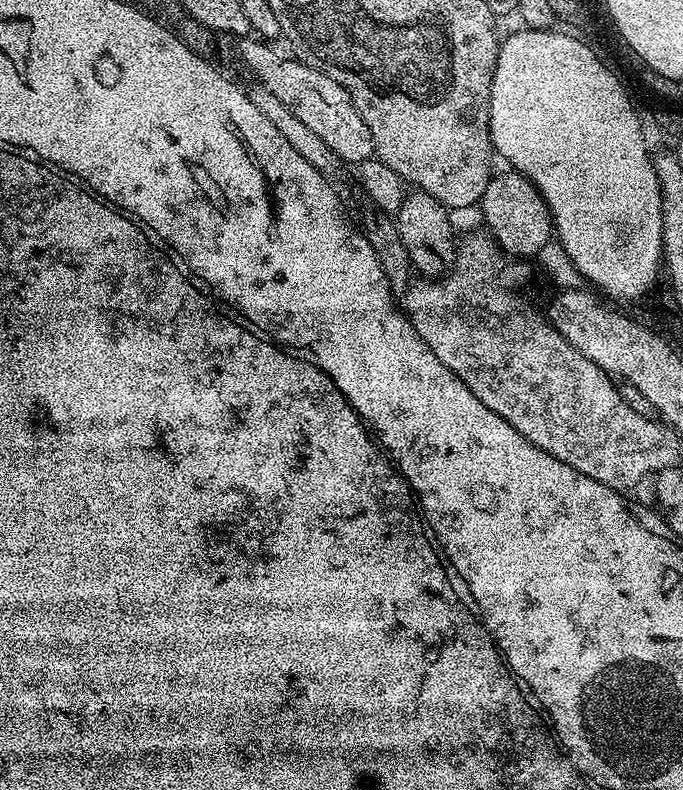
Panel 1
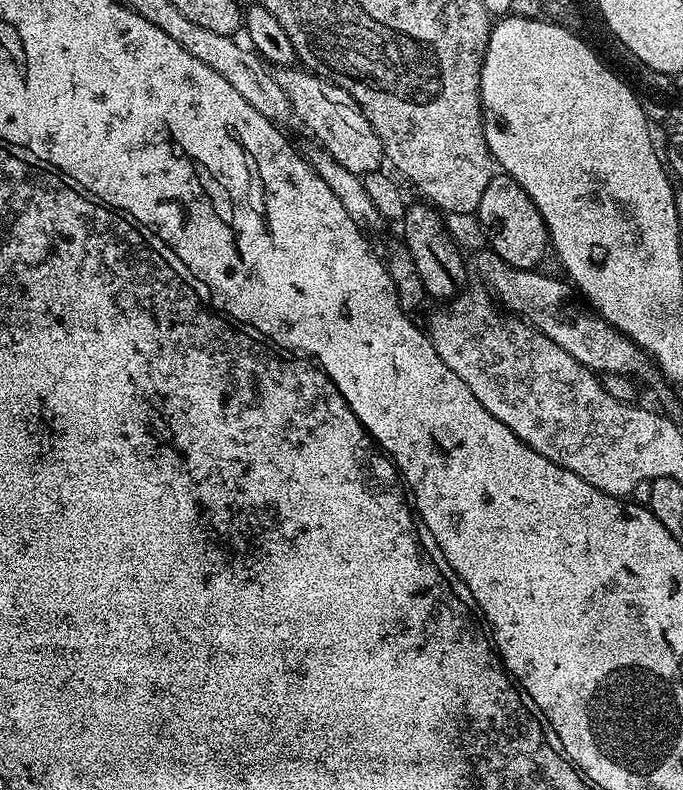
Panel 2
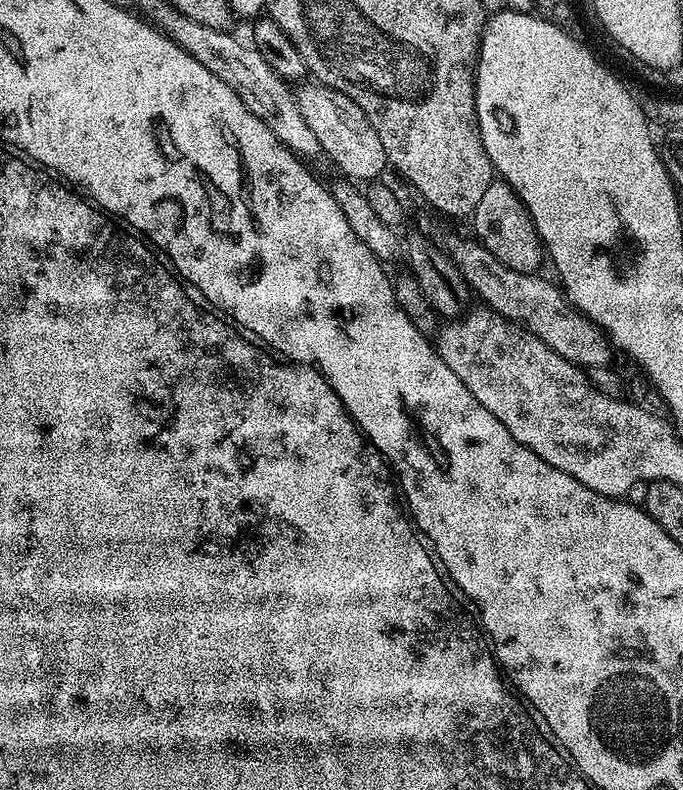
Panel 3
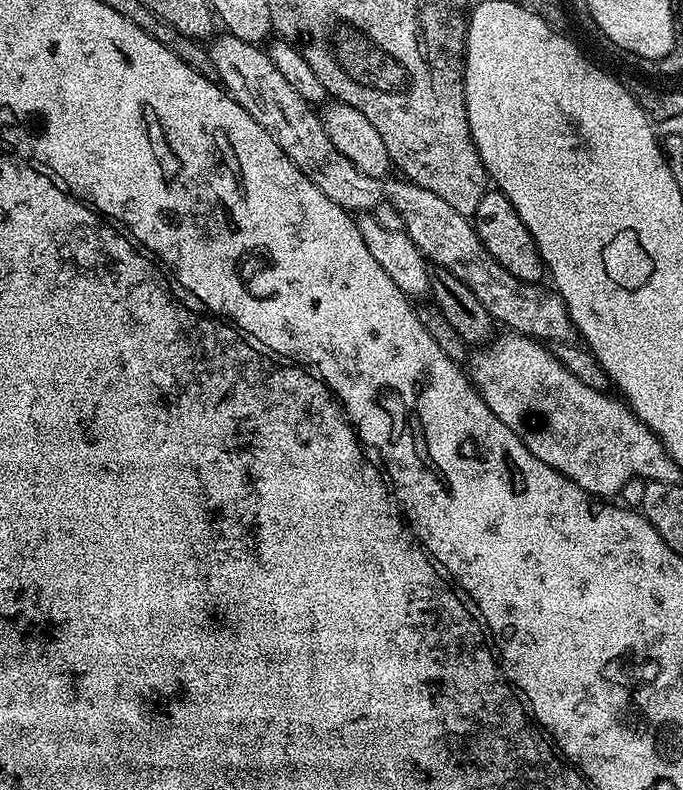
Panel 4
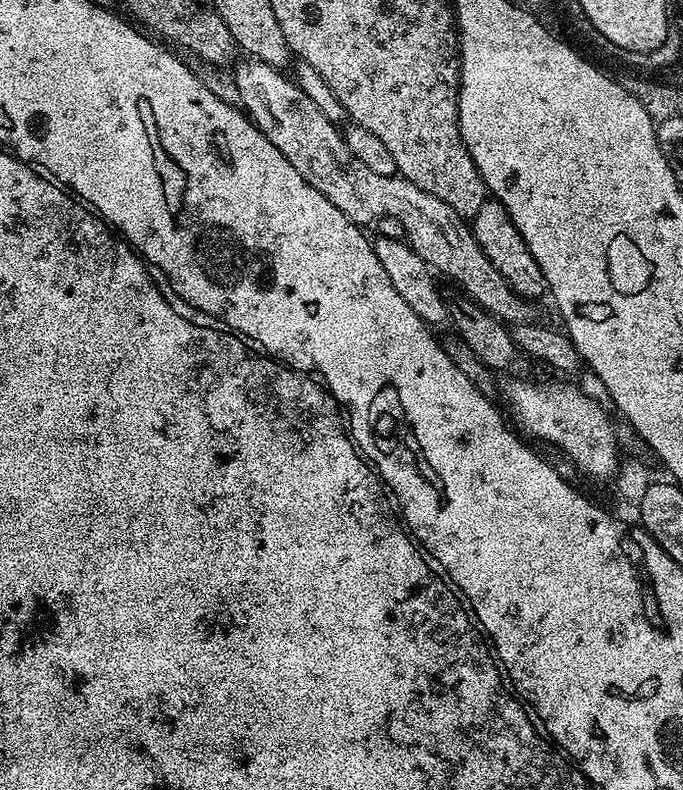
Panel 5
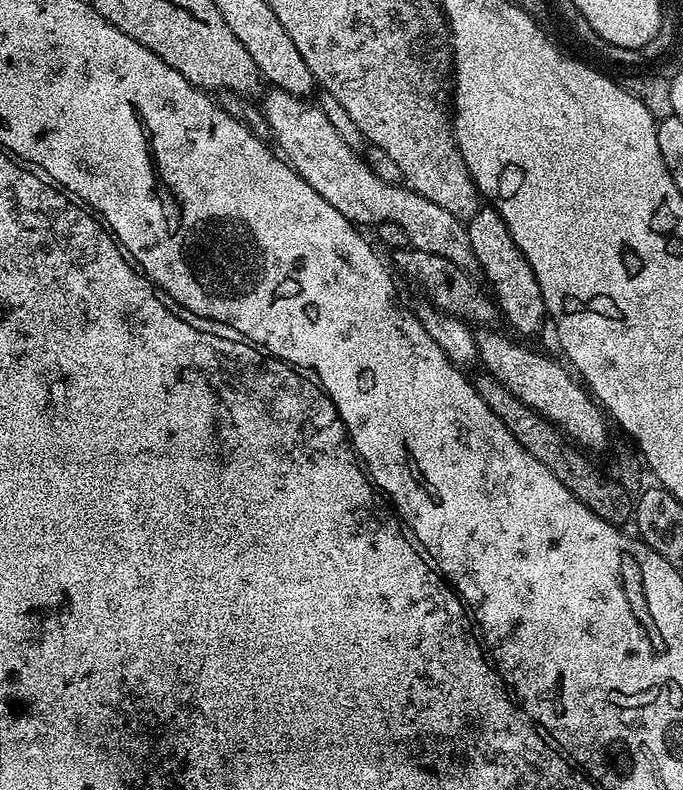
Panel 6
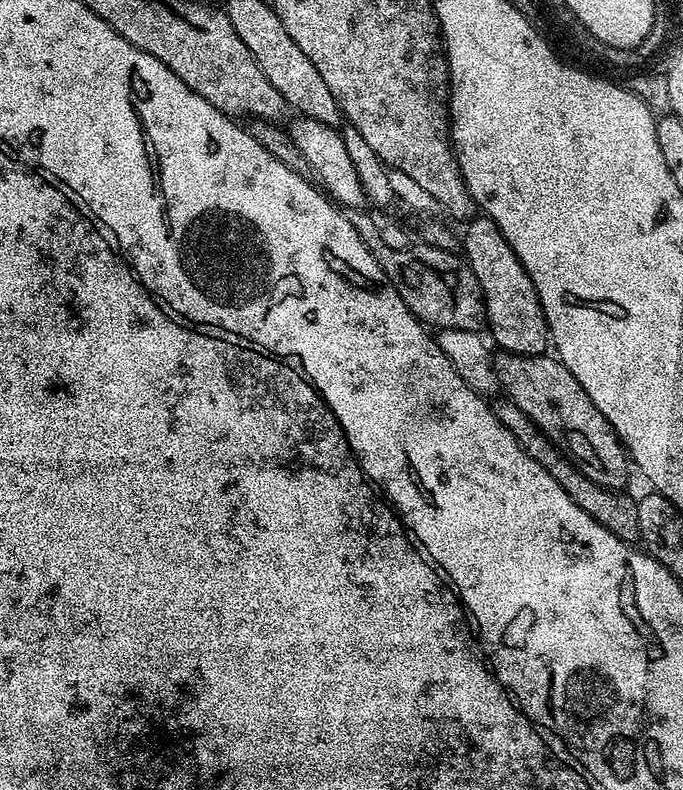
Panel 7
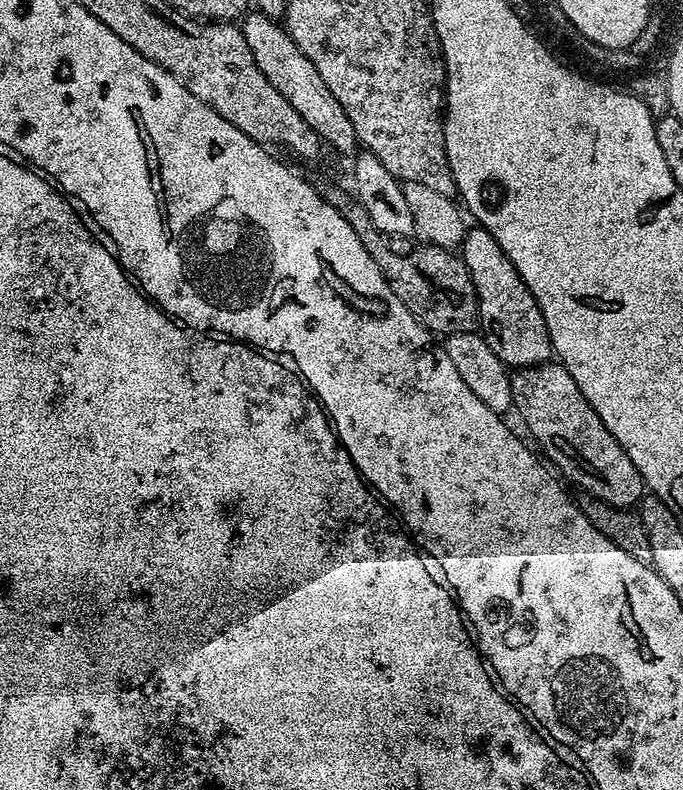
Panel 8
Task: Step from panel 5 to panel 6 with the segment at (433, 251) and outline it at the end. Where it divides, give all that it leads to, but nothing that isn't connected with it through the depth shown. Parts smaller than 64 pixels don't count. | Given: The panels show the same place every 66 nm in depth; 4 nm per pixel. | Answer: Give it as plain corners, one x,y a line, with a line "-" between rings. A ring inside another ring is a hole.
272,88
269,93
262,100
262,107
272,131
271,139
276,140
275,147
295,172
314,190
318,190
318,194
322,194
322,198
326,198
334,210
338,210
338,214
357,226
397,223
406,232
413,249
437,255
463,270
476,268
465,221
454,218
454,214
442,210
442,206
434,206
430,198
412,191
403,183
391,184
378,178
367,159
361,158
350,150
350,146
346,146
346,142
342,142
330,118
326,118
315,103
280,88

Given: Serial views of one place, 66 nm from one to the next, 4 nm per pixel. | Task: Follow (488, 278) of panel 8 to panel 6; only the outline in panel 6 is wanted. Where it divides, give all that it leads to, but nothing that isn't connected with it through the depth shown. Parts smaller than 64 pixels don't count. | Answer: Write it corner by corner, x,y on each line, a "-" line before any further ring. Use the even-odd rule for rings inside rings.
482,206
474,218
466,221
470,246
474,250
476,268
484,271
488,284
492,287
491,295
499,315
513,328
511,331
517,337
532,336
540,327
546,324
544,299
538,286
538,278
534,278
534,270
530,270
530,262
518,250
514,238
510,238
510,230
506,230
506,222
491,206

